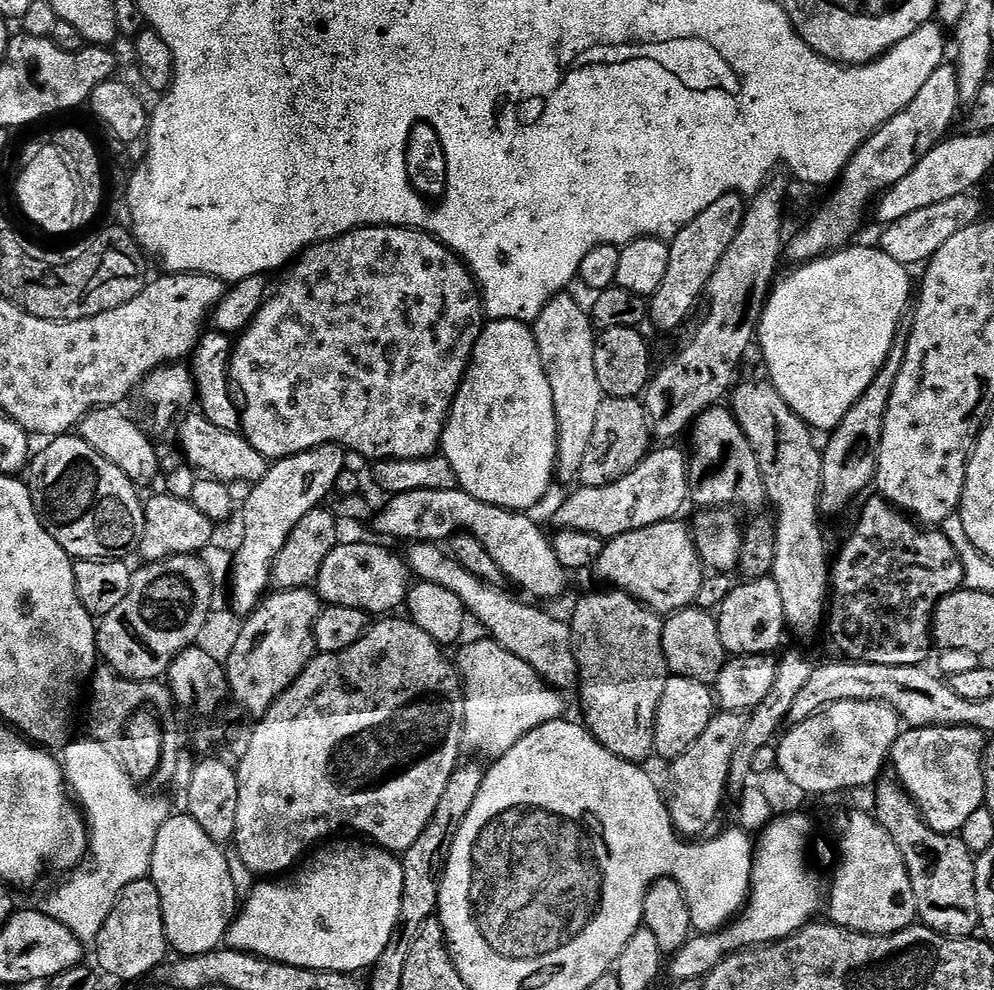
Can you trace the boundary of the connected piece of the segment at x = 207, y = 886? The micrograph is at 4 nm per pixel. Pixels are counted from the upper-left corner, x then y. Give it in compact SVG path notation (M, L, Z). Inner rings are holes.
M187 814L169 815L168 821L162 826L162 830L158 832L158 838L154 842L154 850L152 851L152 871L150 879L154 882L154 886L158 886L158 898L162 898L162 922L166 926L166 938L168 939L169 949L173 953L179 954L181 957L197 956L198 954L206 954L214 952L217 948L225 943L228 935L228 928L232 924L234 917L238 912L238 900L236 904L236 884L232 881L232 868L228 865L228 856L223 847L214 842L214 838L210 838L210 834L206 834L206 830L202 830L202 826L198 826L198 822L194 822L194 818Z

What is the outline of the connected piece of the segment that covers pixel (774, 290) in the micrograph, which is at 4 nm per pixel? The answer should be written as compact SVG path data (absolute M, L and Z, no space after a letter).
M846 246L793 267L796 269L785 280L780 278L773 283L760 316L758 348L760 346L768 367L767 379L793 408L794 414L813 430L839 426L850 406L866 394L870 382L884 369L890 350L897 347L896 331L914 296L914 284L912 288L905 265L894 262L894 258L881 252L879 247L852 247Z

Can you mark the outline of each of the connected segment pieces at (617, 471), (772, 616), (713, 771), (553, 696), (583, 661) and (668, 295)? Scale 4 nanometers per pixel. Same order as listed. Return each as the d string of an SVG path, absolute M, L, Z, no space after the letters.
M606 398L598 406L598 422L594 422L594 434L586 450L586 458L582 458L579 483L585 488L597 488L630 474L644 461L653 447L652 443L654 437L648 416L639 399Z
M771 578L745 579L743 583L737 583L730 589L715 613L724 651L732 658L775 653L775 648L783 642L786 633L781 591Z
M719 711L713 716L698 741L671 763L666 799L672 824L680 836L703 837L706 834L704 832L717 820L724 804L724 794L728 792L728 778L734 751L738 748L747 722L748 716L745 713Z
M483 638L477 644L463 649L462 683L464 686L464 743L463 747L480 756L495 758L510 751L530 730L551 720L559 720L565 715L564 700L559 691L553 688L532 669L520 656L496 643L491 638Z
M604 590L584 596L570 617L573 652L578 669L578 693L584 703L583 723L610 754L644 762L655 749L658 704L669 678L662 650L664 620L628 592Z
M733 194L718 198L694 222L690 222L677 236L671 237L668 249L670 250L670 266L666 270L666 278L662 280L662 286L650 297L648 306L648 320L660 332L676 332L688 320L688 315L696 308L696 303L701 303L702 297L707 290L707 284L710 282L711 275L718 269L718 264L722 256L726 254L727 247L735 240L746 213L746 200L743 195Z

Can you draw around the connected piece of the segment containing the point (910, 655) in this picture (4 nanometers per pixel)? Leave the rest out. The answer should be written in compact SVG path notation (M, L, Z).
M883 498L868 500L864 504L864 509L860 512L860 517L856 520L856 529L848 536L848 541L844 544L844 549L840 552L840 557L835 557L830 568L830 628L832 624L832 636L836 639L836 644L845 652L849 661L857 664L877 664L878 666L920 666L925 663L928 651L933 651L934 641L932 638L932 617L936 606L942 598L950 594L961 591L964 583L963 564L951 544L950 538L943 535L940 530L933 530L928 526L921 526L915 519L909 518L899 508L888 503Z

